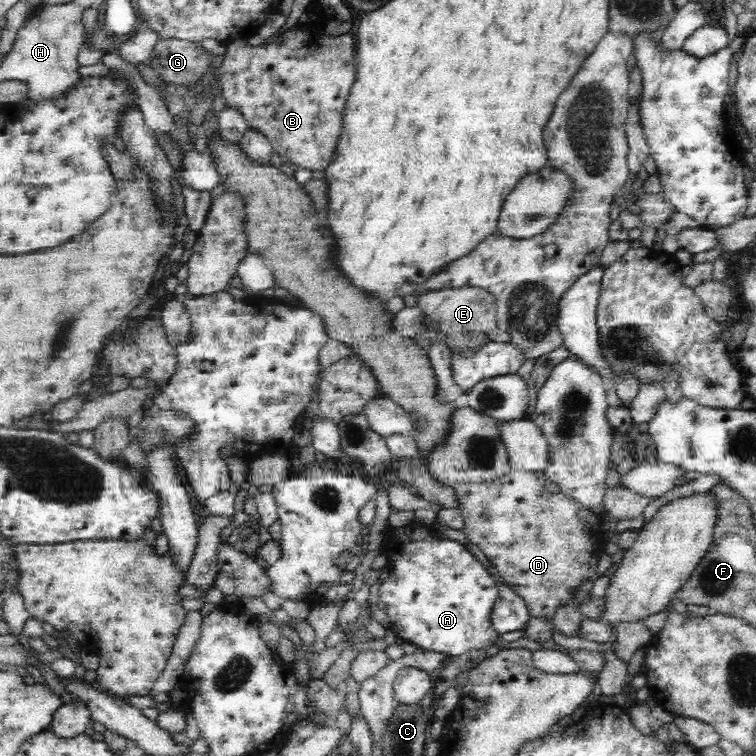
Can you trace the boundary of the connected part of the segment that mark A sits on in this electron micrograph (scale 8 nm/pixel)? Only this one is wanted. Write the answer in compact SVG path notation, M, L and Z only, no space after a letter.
M412 522L403 527L388 526L385 530L381 554L388 556L388 578L380 584L380 599L386 604L390 628L397 637L415 645L419 650L444 652L459 656L472 650L486 651L499 640L489 627L489 614L496 600L495 578L463 543L438 534L429 525Z

